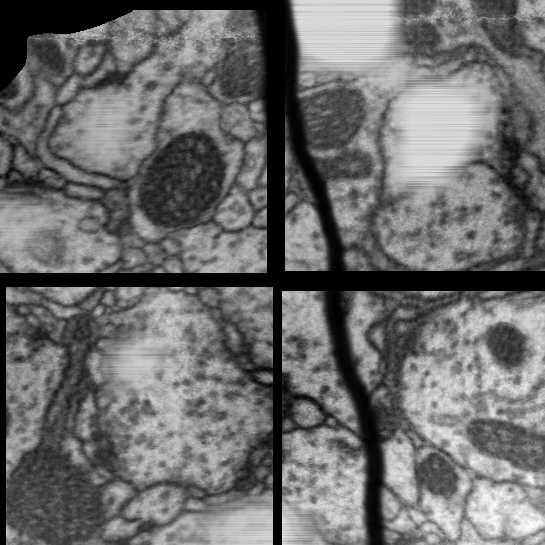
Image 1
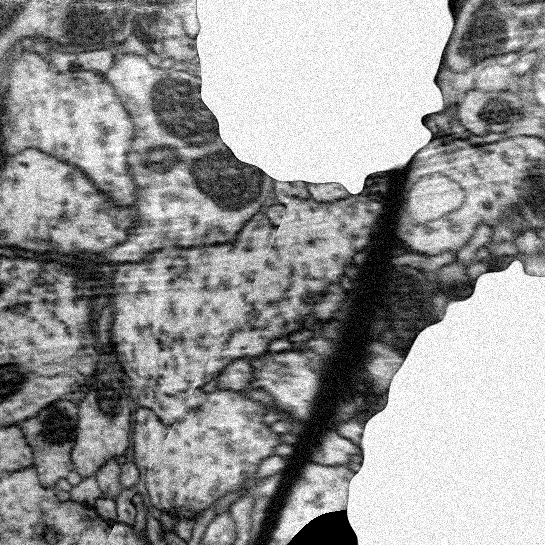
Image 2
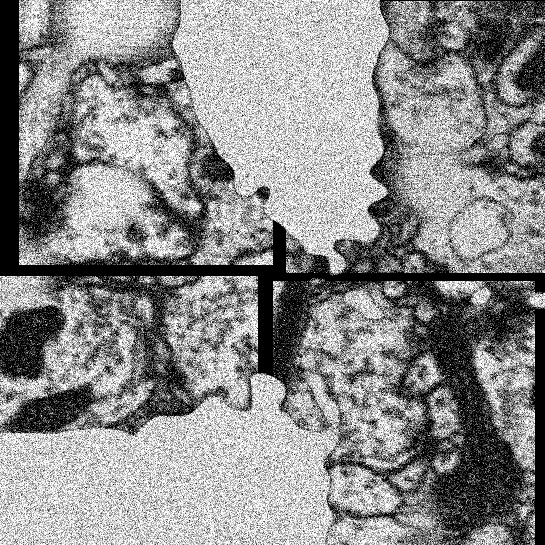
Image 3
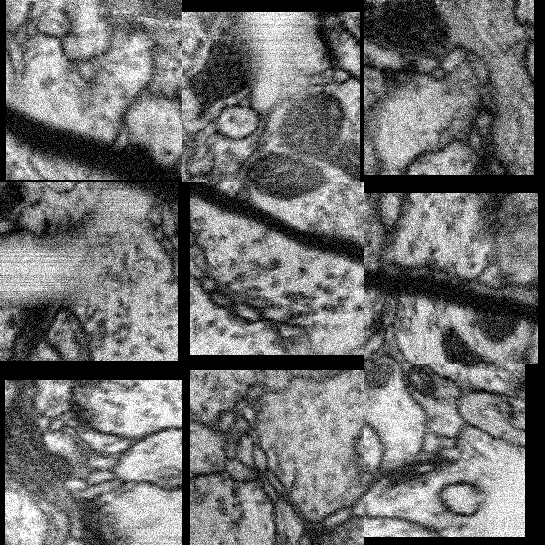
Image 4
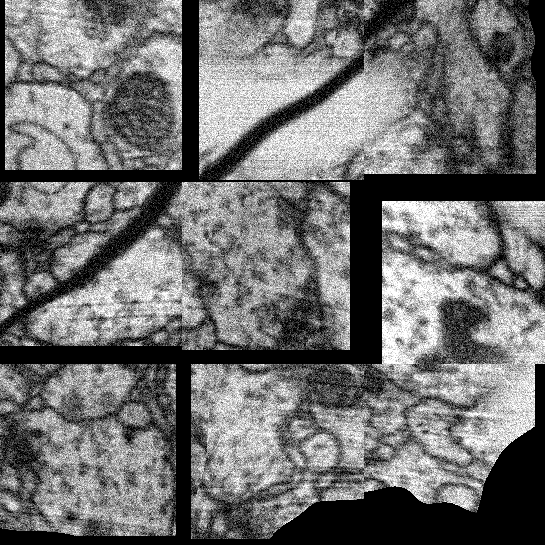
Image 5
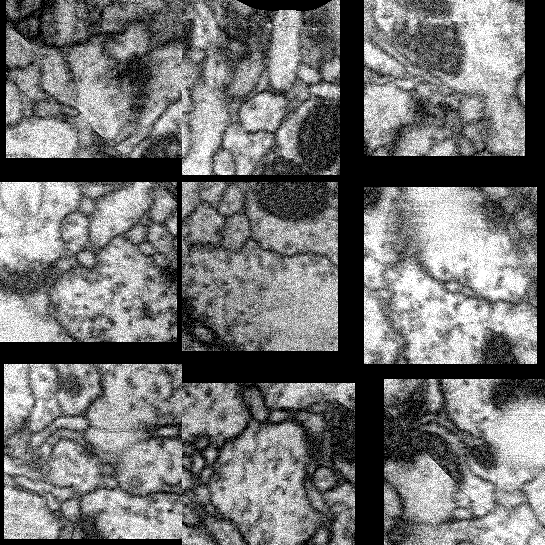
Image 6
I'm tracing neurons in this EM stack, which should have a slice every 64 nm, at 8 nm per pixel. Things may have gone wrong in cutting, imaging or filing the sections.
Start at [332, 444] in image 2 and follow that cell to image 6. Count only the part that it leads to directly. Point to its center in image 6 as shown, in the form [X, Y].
[146, 468]

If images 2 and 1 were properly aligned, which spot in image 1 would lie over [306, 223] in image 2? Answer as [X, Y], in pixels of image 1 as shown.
[251, 254]

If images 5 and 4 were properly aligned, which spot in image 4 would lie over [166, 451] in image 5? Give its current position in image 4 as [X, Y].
[266, 504]

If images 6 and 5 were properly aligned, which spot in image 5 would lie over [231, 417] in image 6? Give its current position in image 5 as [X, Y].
[188, 312]

